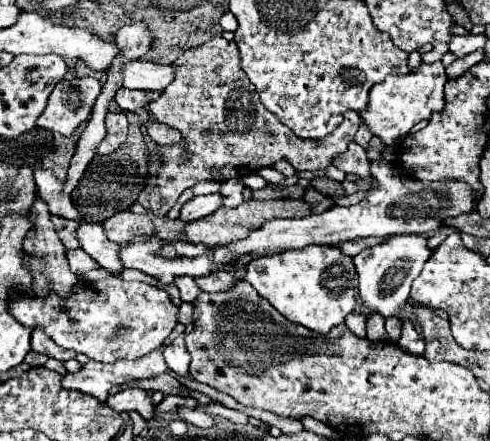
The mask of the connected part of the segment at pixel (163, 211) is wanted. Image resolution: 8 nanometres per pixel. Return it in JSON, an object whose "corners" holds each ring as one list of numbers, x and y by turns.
{"corners":[[215,37,199,47,193,47,191,51,185,51,175,59,175,81,163,91,163,95,157,101,149,103,149,111,157,123,165,123,173,129,177,129,183,137,183,143,179,145,157,145,161,167,157,171,155,187,149,195,149,209,157,217,165,217,169,209,177,203,179,195,185,189,191,189,199,181,227,181,233,177,245,177,247,173,259,171,263,167,273,167,277,161,287,159,295,171,317,171,331,165,331,159,339,153,343,153,349,145,349,141,355,137,361,117,355,111,347,111,343,123,329,135,321,139,301,139,297,137,287,125,283,125,269,109,263,107,259,101,259,95,255,89,251,89,253,83,247,79,247,75,241,69,239,61,239,49,233,41,225,41,221,37]]}

